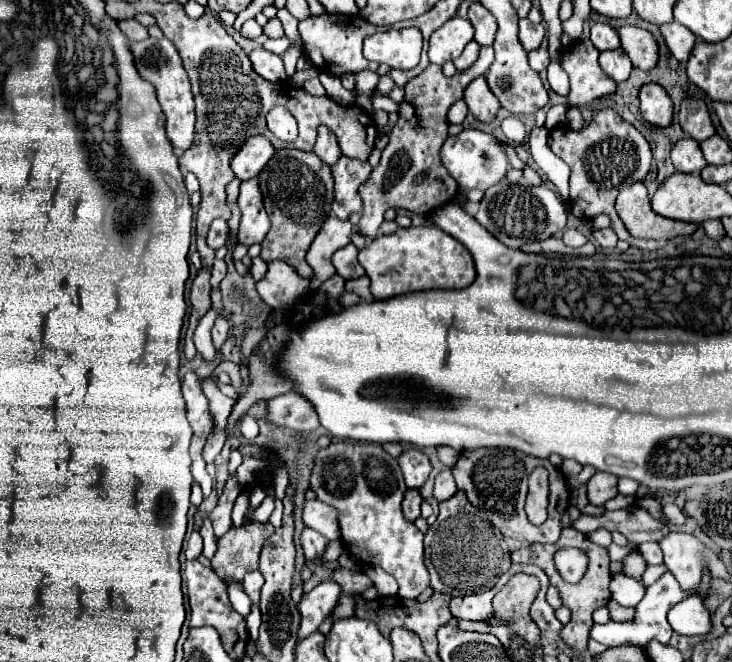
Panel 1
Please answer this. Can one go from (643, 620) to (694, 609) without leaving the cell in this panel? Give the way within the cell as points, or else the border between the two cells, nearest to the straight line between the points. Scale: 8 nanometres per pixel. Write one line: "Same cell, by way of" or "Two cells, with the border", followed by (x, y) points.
Two cells, with the border (675, 632), (670, 623), (668, 623), (668, 611), (676, 603), (692, 595), (698, 594), (704, 599)

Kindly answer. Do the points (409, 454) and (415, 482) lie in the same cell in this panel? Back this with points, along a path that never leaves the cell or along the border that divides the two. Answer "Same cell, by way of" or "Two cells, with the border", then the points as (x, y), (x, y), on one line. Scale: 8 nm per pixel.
Same cell, by way of (410, 478)

